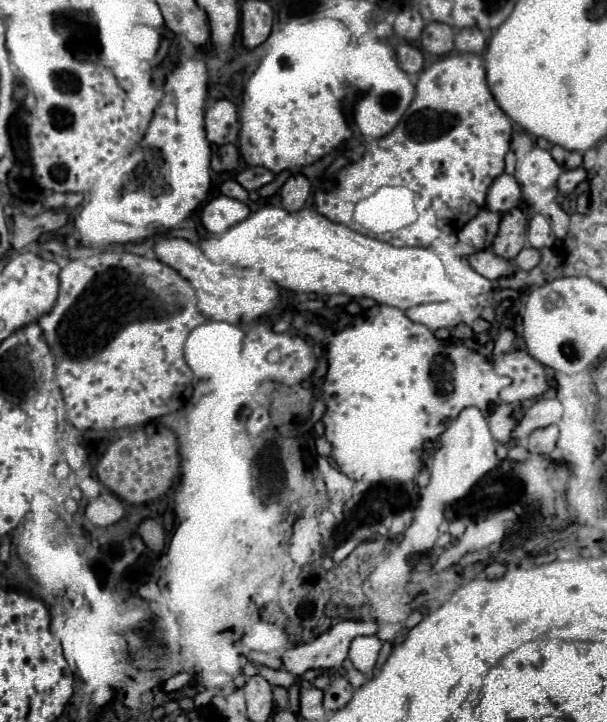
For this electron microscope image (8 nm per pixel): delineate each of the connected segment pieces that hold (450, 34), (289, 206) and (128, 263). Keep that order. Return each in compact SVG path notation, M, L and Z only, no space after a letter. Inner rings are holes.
M426 23L420 45L430 55L448 55L454 51L454 29L446 23Z
M302 175L290 177L284 183L280 195L282 195L282 205L286 211L298 211L306 205L306 201L310 197L310 181Z
M114 247L86 259L74 259L60 271L58 301L48 315L40 317L38 325L56 359L56 381L64 395L66 417L76 429L122 429L156 419L152 423L160 423L174 433L176 445L180 445L186 433L188 413L194 409L195 398L202 397L194 392L192 395L194 375L203 382L220 375L240 355L244 339L244 331L238 325L204 317L196 307L194 287L172 267L158 259L122 253Z

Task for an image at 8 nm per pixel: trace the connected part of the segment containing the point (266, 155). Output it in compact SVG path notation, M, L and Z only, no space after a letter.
M316 17L312 21L306 21L304 25L288 27L288 35L284 33L278 41L274 41L268 47L268 51L266 51L264 59L260 61L258 69L254 71L254 75L246 83L242 109L240 109L238 147L240 147L240 153L242 153L242 157L248 165L266 167L272 173L280 173L280 171L286 171L286 169L292 169L292 167L306 167L306 165L312 165L314 161L318 161L320 157L324 157L326 153L330 153L338 143L342 143L344 139L348 139L352 135L352 131L346 123L346 117L342 113L342 105L344 105L344 97L342 97L342 51L348 47L348 43L350 43L350 33L348 33L348 27L342 21L336 21L336 19L330 19L330 17Z

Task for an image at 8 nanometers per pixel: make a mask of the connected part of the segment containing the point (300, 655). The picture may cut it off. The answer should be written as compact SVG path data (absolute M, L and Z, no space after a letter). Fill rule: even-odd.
M340 619L338 623L334 623L326 633L322 633L314 641L298 643L298 645L288 647L282 653L280 659L282 659L284 669L290 671L296 677L302 677L302 673L306 673L308 669L340 669L342 661L348 657L350 641L358 635L376 635L376 631L378 631L378 621L376 619Z

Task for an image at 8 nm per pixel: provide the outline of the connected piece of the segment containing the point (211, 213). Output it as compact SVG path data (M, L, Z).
M216 195L204 203L200 211L200 223L210 233L224 233L228 227L244 221L248 213L250 209L246 203L226 195Z

